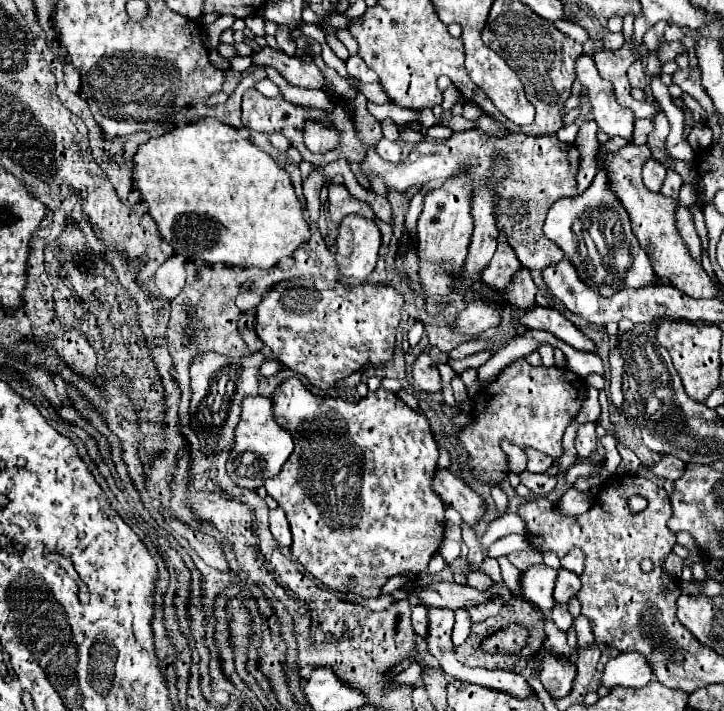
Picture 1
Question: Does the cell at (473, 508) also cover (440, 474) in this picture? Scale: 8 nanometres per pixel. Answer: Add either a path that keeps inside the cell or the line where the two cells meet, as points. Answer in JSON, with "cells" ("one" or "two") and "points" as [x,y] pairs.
{"cells":"one","points":[[469,497]]}

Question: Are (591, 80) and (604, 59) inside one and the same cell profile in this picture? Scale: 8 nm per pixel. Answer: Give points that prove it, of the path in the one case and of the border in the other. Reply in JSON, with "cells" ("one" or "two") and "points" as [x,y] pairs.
{"cells":"two","points":[[593,57],[601,77],[610,81],[610,84],[613,84],[618,104],[630,109],[635,119]]}

